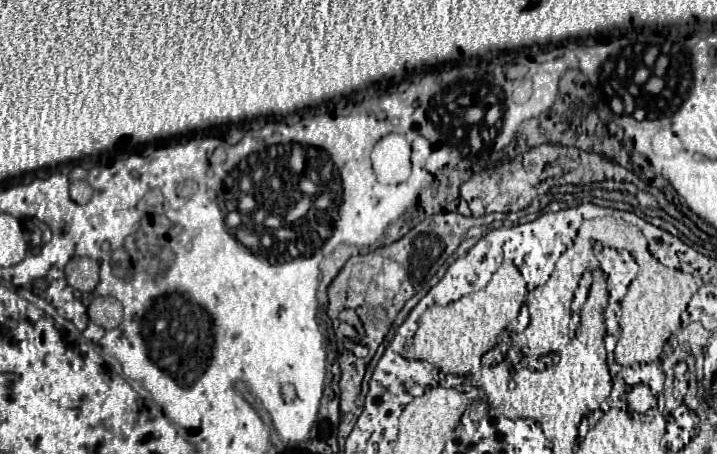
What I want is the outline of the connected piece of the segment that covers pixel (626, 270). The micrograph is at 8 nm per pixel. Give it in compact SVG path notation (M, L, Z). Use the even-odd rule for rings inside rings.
M594 243L594 254L600 268L606 273L607 281L625 281L625 288L636 278L639 266L632 266L632 255L627 250L616 250Z

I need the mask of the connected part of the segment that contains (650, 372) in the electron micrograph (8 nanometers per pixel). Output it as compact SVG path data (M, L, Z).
M658 361L650 364L640 365L636 368L636 378L638 382L644 382L655 396L658 396L664 390L665 375L659 369Z

